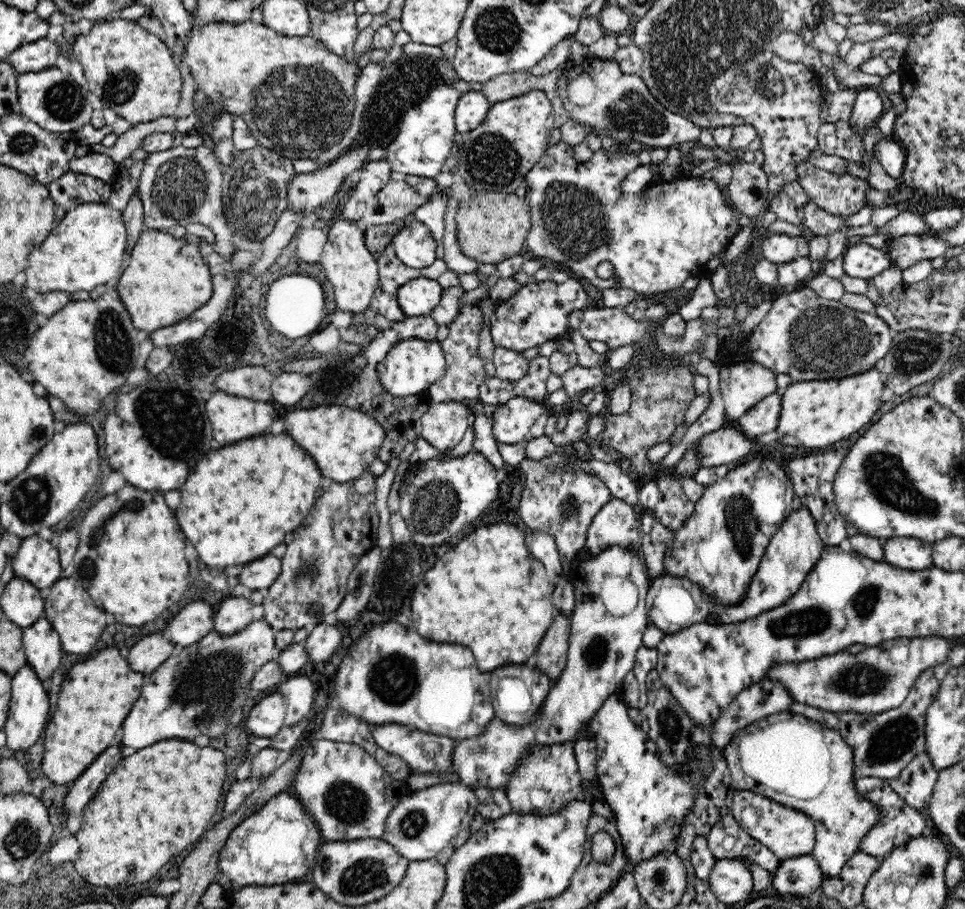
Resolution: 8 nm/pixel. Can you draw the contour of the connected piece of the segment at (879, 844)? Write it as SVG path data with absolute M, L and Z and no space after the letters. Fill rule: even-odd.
M862 777L854 780L854 787L862 795L862 799L870 801L870 803L876 805L876 809L880 809L878 822L874 822L874 826L858 842L856 852L864 852L878 861L884 860L894 848L901 847L913 838L924 835L928 829L926 813L910 808L906 801L902 800L902 797L894 792L888 782L888 779L879 779L878 777Z

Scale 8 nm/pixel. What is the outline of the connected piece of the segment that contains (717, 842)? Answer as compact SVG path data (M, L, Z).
M731 812L712 826L706 844L716 860L747 857L753 864L771 873L781 861L768 847L752 838Z

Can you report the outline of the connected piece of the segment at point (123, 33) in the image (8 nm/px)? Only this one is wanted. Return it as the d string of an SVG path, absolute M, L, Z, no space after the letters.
M103 20L95 24L87 34L78 35L72 46L72 55L83 66L87 89L101 100L105 109L111 109L133 125L152 122L162 116L174 116L180 100L183 77L179 62L162 37L142 28L137 20Z

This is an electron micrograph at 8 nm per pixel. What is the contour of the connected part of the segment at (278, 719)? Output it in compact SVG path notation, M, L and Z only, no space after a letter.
M271 693L261 699L257 704L252 704L250 714L246 721L246 727L255 737L272 738L278 734L285 725L287 711L286 699L282 693Z

